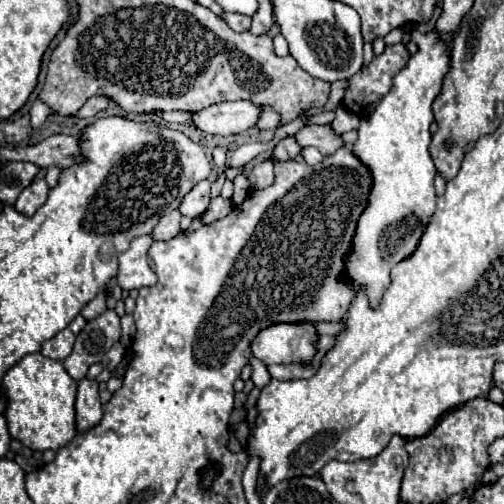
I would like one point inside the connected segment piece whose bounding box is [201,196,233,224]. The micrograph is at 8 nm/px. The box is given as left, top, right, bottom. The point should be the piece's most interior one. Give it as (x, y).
(217, 209)

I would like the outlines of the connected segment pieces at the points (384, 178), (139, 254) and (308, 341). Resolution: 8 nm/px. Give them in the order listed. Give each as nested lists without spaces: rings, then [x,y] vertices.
[[[437,30],[413,34],[413,42],[419,50],[409,58],[407,66],[395,74],[393,88],[369,120],[361,120],[359,138],[353,144],[355,156],[373,172],[373,192],[369,196],[369,208],[365,208],[357,224],[353,252],[345,266],[349,278],[357,286],[367,288],[373,308],[389,286],[389,270],[413,252],[429,216],[435,212],[435,166],[429,154],[431,104],[441,94],[443,78],[451,68],[451,56],[449,42],[443,40]]]
[[[137,236],[131,240],[129,250],[125,250],[119,256],[119,274],[117,284],[123,290],[153,286],[157,282],[157,276],[147,266],[147,250],[153,244],[153,236]]]
[[[275,324],[259,332],[251,344],[251,354],[265,364],[311,360],[315,336],[315,324]]]

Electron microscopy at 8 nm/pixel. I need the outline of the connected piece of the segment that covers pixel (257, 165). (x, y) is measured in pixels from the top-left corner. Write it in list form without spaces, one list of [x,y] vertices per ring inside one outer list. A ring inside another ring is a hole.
[[[271,158],[255,160],[247,178],[253,188],[267,188],[269,184],[273,184],[273,178],[275,178],[273,176],[273,160]]]

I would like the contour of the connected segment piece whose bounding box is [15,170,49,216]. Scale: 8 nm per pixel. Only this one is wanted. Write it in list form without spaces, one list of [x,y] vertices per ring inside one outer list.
[[[41,170],[41,176],[37,176],[37,180],[29,188],[25,188],[25,192],[21,192],[21,196],[17,198],[15,210],[25,216],[33,216],[37,208],[45,204],[47,194],[49,194],[49,186],[45,184],[45,170]]]

